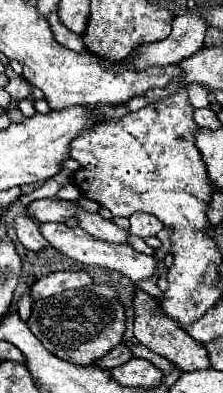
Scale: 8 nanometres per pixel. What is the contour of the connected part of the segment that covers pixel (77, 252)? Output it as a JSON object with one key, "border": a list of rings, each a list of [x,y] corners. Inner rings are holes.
{"border":[[[48,222],[48,224],[42,224],[40,226],[40,232],[42,236],[56,248],[60,250],[62,254],[82,262],[82,264],[96,264],[96,266],[104,266],[104,268],[110,268],[110,270],[118,270],[120,274],[128,276],[132,282],[140,282],[140,280],[148,280],[152,276],[156,276],[160,272],[158,268],[158,258],[154,256],[148,256],[148,254],[140,254],[136,252],[132,246],[122,246],[122,244],[110,244],[110,242],[104,242],[100,238],[94,238],[90,236],[86,230],[82,228],[68,228],[66,224],[58,224],[58,222]]]}

